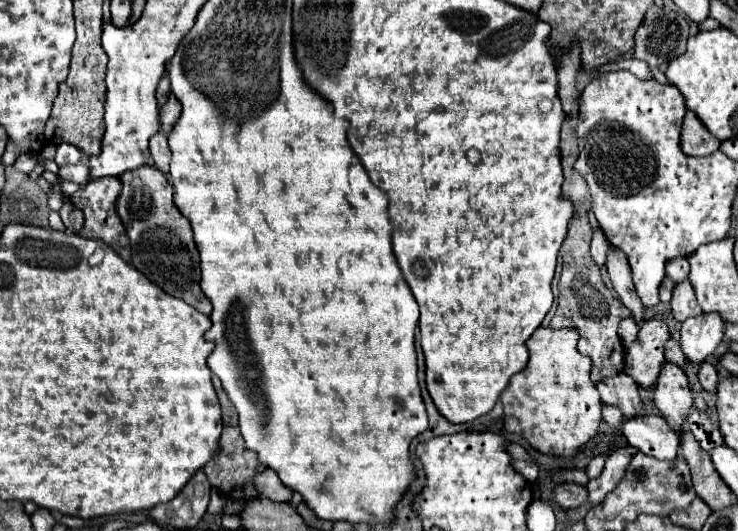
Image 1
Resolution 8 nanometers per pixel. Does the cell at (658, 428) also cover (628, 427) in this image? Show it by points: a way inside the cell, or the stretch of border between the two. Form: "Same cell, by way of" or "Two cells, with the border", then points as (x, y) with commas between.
Same cell, by way of (643, 431)

